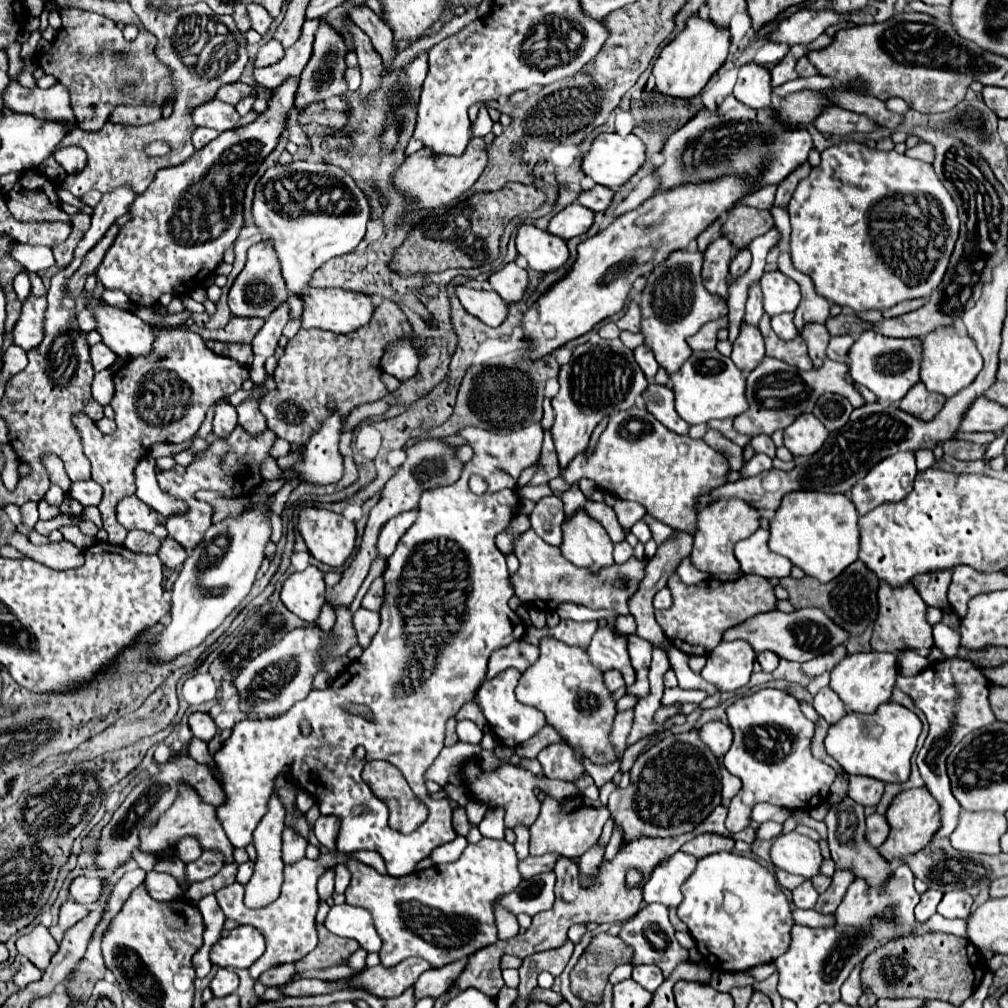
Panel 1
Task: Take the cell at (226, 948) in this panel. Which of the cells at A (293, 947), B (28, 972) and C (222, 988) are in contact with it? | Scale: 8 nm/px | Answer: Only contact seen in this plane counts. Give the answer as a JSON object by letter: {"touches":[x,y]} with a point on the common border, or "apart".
{"A":{"touches":[263,938]},"B":"apart","C":{"touches":[228,967]}}

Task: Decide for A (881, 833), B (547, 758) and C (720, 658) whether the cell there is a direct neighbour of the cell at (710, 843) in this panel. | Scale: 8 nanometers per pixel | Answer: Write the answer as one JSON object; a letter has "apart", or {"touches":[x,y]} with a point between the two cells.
{"A":"apart","B":"apart","C":"apart"}

